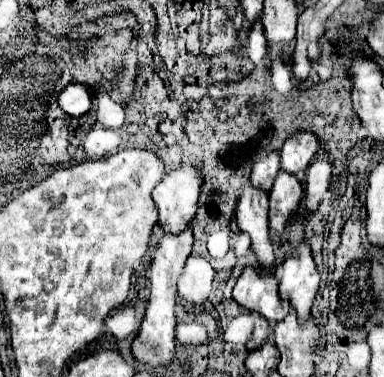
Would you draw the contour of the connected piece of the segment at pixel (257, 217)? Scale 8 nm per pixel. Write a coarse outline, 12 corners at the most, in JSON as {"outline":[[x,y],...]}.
{"outline":[[248,181],[236,221],[262,267],[274,265],[268,193]]}

